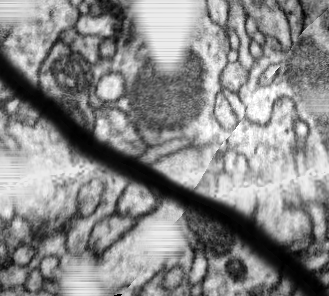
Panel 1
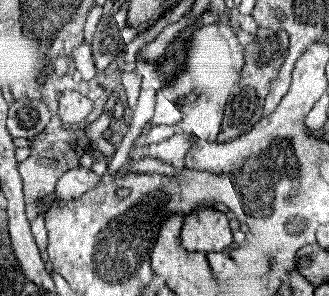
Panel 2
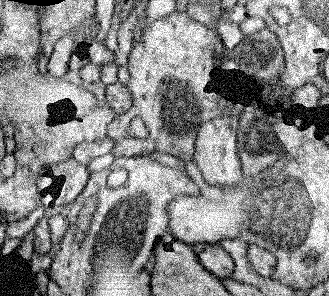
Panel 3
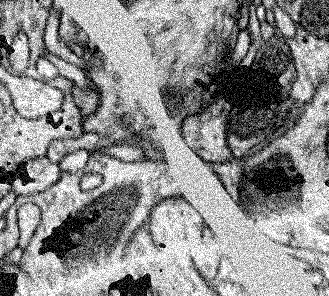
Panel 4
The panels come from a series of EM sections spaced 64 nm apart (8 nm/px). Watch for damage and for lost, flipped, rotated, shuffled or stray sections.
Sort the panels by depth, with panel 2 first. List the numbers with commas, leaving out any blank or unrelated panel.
2, 4, 3, 1

